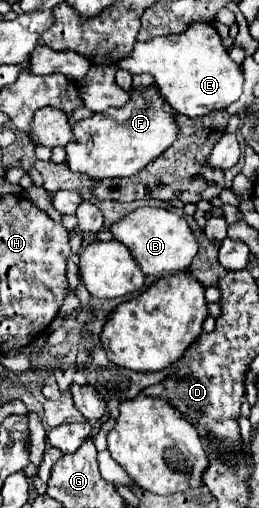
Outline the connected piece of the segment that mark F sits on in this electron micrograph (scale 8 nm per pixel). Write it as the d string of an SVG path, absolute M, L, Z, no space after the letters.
M155 85L131 89L129 95L125 107L111 107L73 125L75 141L65 147L67 165L73 171L97 181L107 177L131 177L157 159L177 139L175 111L167 105Z

